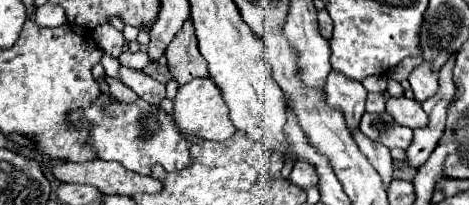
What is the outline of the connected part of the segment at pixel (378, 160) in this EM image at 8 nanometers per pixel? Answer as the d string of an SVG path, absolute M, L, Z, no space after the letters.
M359 130L353 134L353 138L355 138L359 150L369 158L371 166L379 172L379 176L381 176L381 180L383 180L383 186L389 188L391 182L393 182L393 158L391 158L391 152L389 152L385 146L377 144L377 142L373 142L373 140L369 140L369 138L367 138L365 134L361 134Z

